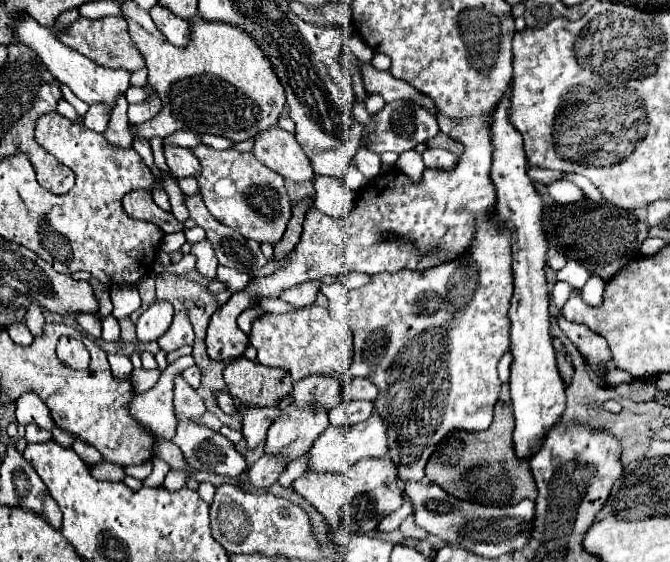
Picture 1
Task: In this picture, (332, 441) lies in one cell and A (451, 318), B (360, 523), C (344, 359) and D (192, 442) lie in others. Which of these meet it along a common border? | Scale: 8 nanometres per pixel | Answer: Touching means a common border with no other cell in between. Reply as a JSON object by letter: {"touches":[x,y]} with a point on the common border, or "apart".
{"A":{"touches":[386,429]},"B":{"touches":[349,468]},"C":"apart","D":"apart"}

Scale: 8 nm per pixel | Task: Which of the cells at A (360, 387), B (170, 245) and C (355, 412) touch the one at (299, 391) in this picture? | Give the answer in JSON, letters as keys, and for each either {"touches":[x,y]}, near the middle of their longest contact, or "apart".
{"A":{"touches":[342,389]},"B":"apart","C":{"touches":[336,405]}}

